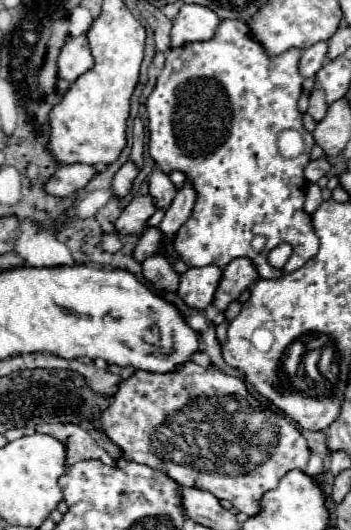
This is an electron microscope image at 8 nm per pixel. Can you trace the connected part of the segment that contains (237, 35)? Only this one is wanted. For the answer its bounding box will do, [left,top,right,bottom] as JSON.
[145,21,317,279]

